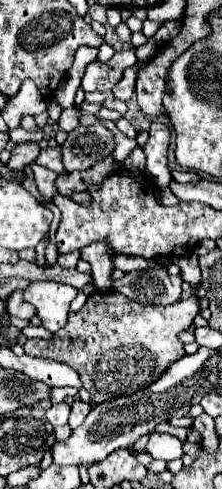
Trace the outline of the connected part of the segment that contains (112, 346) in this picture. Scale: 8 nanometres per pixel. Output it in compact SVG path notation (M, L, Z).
M98 291L88 297L82 311L68 315L64 329L50 339L28 339L24 351L30 357L44 357L70 365L80 373L84 389L92 395L92 403L104 403L112 397L150 387L174 361L182 359L186 351L178 335L194 323L198 311L200 303L196 295L168 307L144 307L122 293Z

